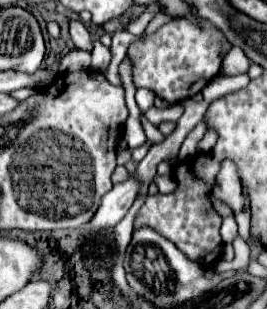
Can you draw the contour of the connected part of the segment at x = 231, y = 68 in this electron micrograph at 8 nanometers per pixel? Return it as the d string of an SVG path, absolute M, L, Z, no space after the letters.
M231 47L231 51L223 59L223 73L225 75L239 75L249 69L249 59L239 47Z

